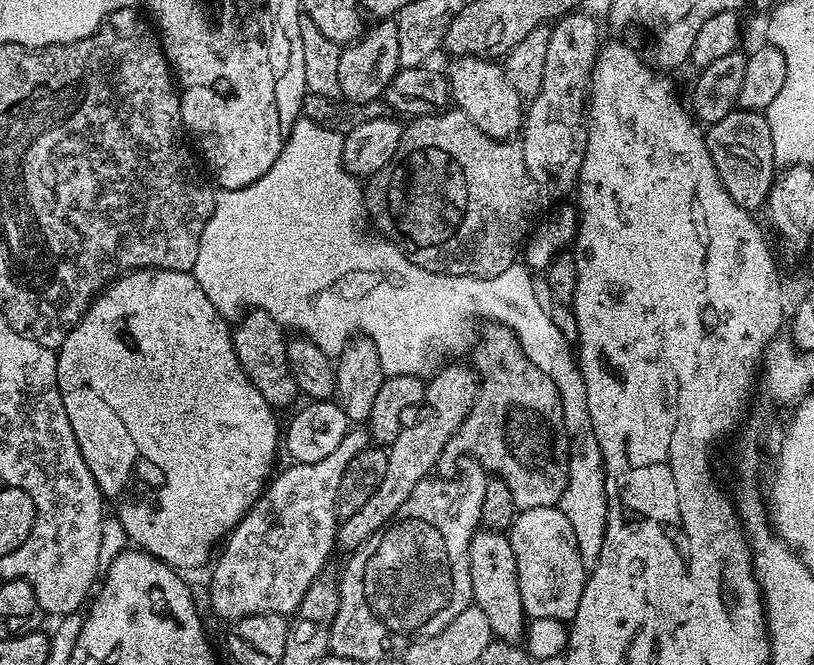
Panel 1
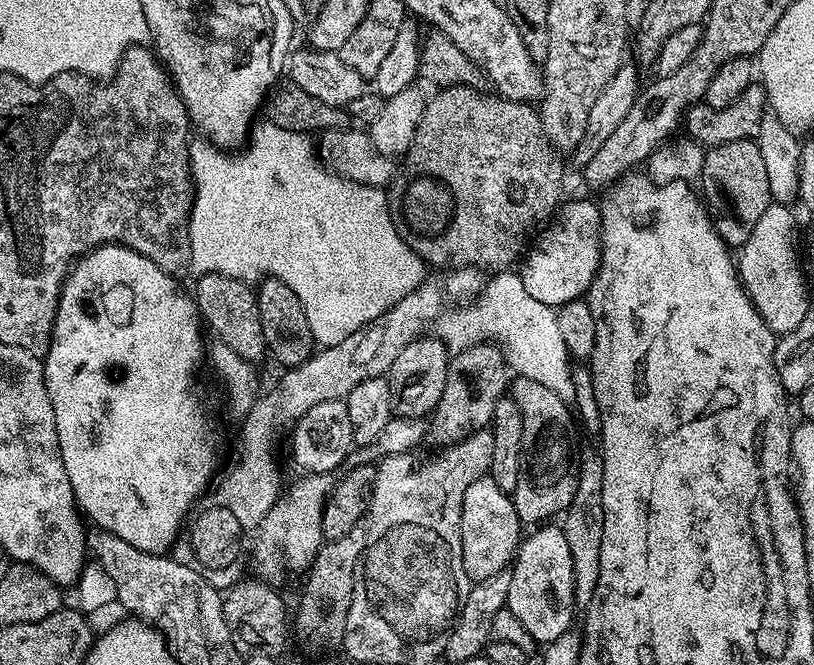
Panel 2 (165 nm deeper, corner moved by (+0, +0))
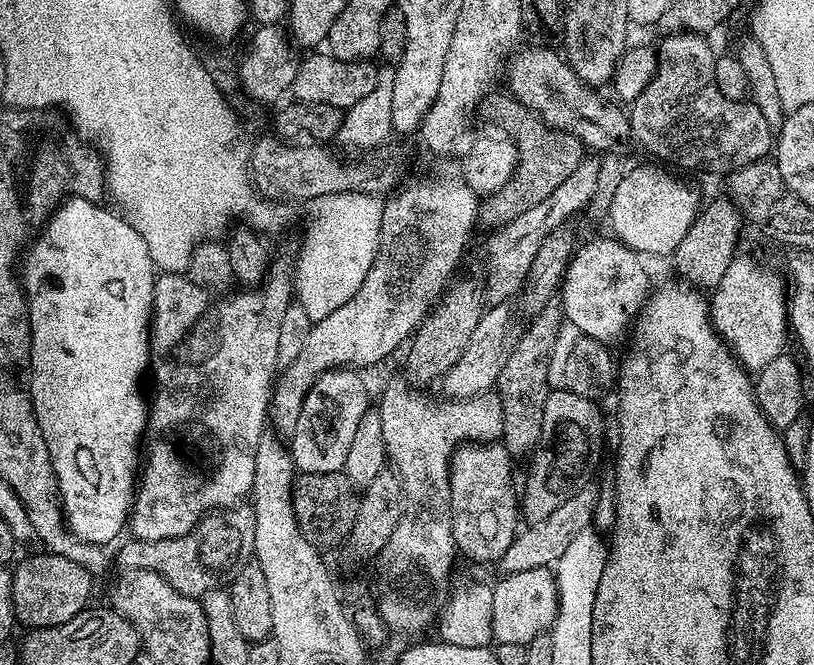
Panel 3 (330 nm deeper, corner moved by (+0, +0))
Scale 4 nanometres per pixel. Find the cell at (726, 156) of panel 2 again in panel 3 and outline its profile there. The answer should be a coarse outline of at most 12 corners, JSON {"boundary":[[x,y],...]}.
{"boundary":[[712,200],[674,261],[685,285],[711,290],[738,255],[742,213]]}

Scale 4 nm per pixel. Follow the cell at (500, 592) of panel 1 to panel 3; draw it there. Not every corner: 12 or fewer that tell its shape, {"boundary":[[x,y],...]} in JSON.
{"boundary":[[460,445],[450,465],[457,553],[495,565],[521,523],[514,457]]}

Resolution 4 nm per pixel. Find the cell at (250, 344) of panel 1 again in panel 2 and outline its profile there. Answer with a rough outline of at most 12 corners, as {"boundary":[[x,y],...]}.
{"boundary":[[195,281],[200,319],[245,362],[266,356],[253,285]]}

